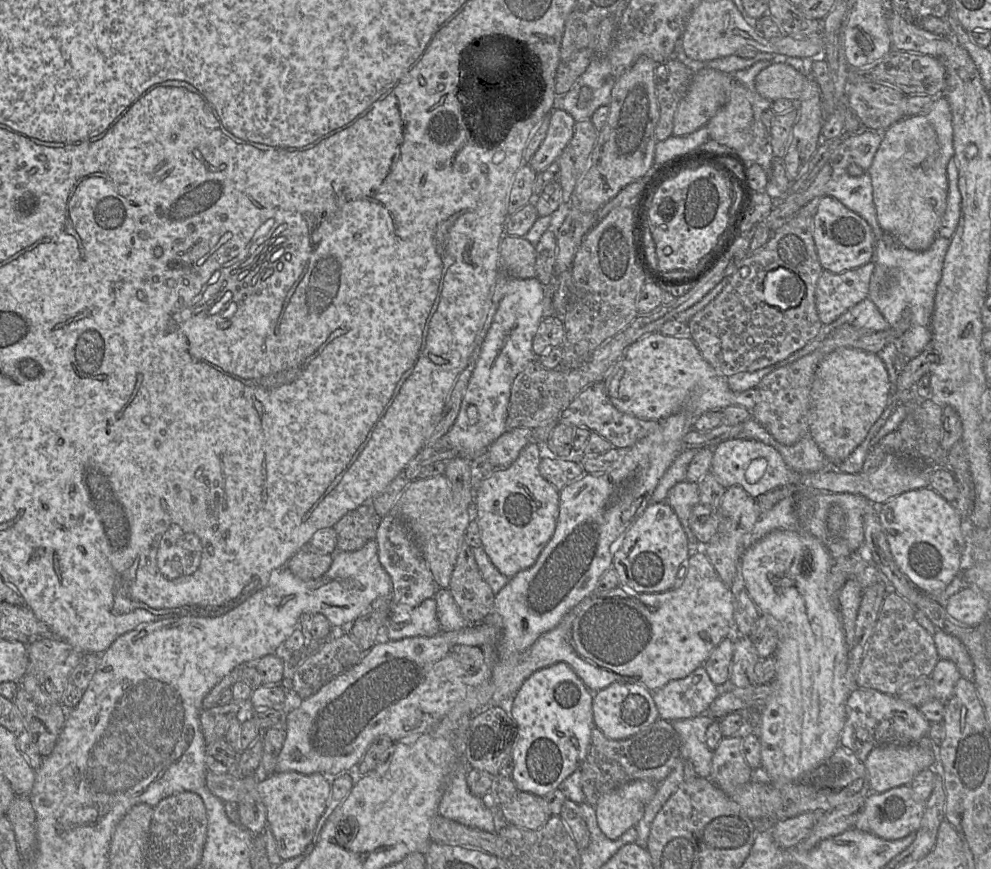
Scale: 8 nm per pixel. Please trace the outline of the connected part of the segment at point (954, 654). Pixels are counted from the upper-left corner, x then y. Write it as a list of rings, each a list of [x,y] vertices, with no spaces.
[[[941,630],[937,631],[933,638],[939,657],[954,662],[962,677],[973,682],[973,663],[964,644],[957,637]]]

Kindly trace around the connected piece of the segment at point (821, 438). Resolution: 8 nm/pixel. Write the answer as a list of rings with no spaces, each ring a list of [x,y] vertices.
[[[842,347],[828,354],[820,362],[810,394],[809,431],[829,464],[836,466],[843,462],[864,441],[872,425],[887,407],[890,394],[889,375],[877,354]]]

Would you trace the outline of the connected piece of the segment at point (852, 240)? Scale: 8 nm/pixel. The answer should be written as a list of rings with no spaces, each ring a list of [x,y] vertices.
[[[823,196],[813,216],[813,240],[824,270],[842,273],[872,260],[875,238],[870,225],[861,216],[832,196]]]

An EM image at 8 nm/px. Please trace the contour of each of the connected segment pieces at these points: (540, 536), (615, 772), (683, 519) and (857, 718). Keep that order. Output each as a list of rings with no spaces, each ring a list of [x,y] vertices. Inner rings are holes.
[[[529,442],[518,458],[507,468],[495,469],[474,491],[472,520],[476,520],[481,534],[482,548],[494,566],[508,579],[533,566],[554,534],[559,515],[559,491],[539,471],[544,448]]]
[[[661,718],[634,736],[623,740],[607,738],[594,725],[586,754],[578,767],[581,772],[581,788],[585,802],[595,806],[603,794],[634,780],[660,784],[672,771],[678,759],[681,759],[680,752],[681,743],[678,733],[671,722]]]
[[[682,481],[673,486],[666,497],[667,502],[677,514],[679,521],[687,535],[691,554],[705,552],[705,544],[699,543],[689,525],[692,509],[700,503],[698,482]]]
[[[855,689],[846,702],[846,719],[840,734],[840,745],[864,762],[869,753],[878,746],[887,744],[913,744],[926,736],[931,722],[919,709],[896,696],[873,689]]]

